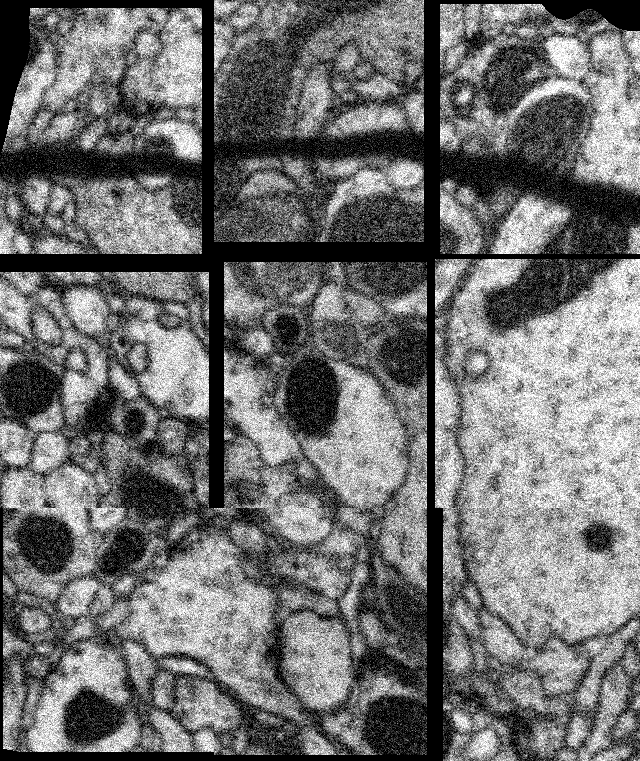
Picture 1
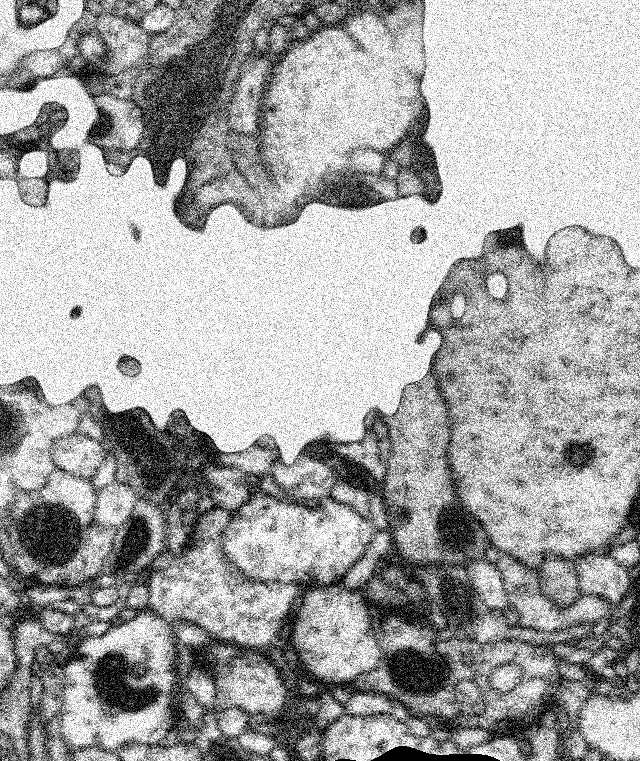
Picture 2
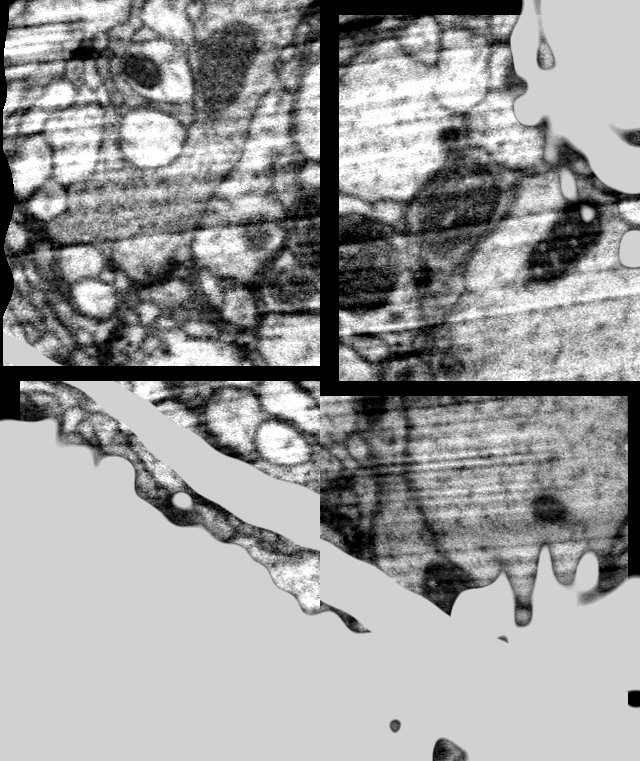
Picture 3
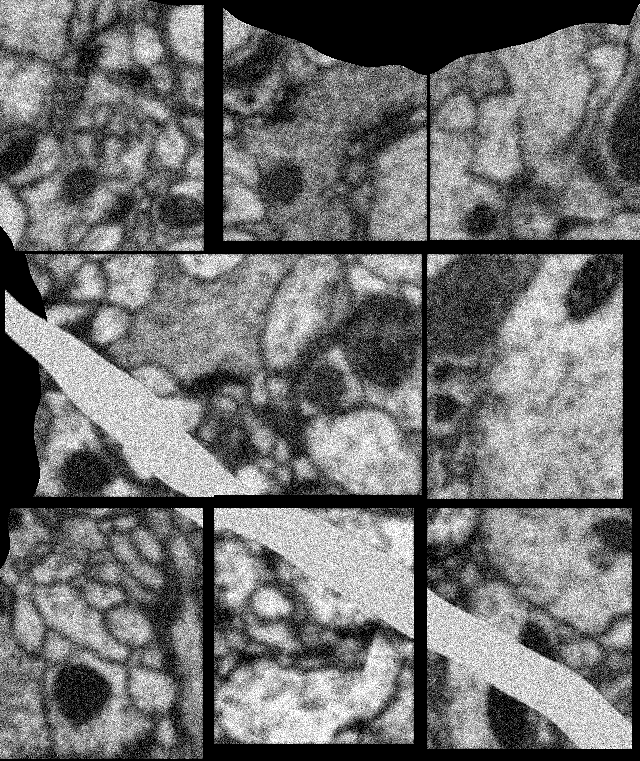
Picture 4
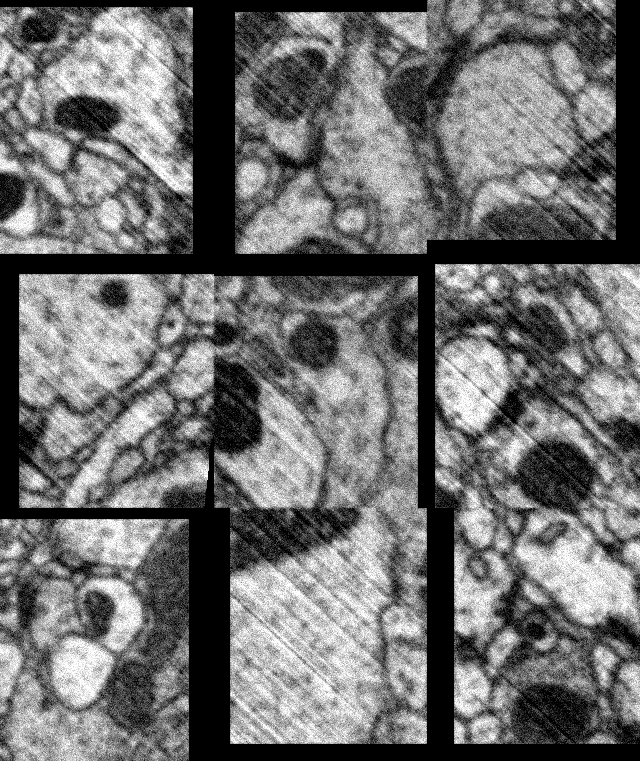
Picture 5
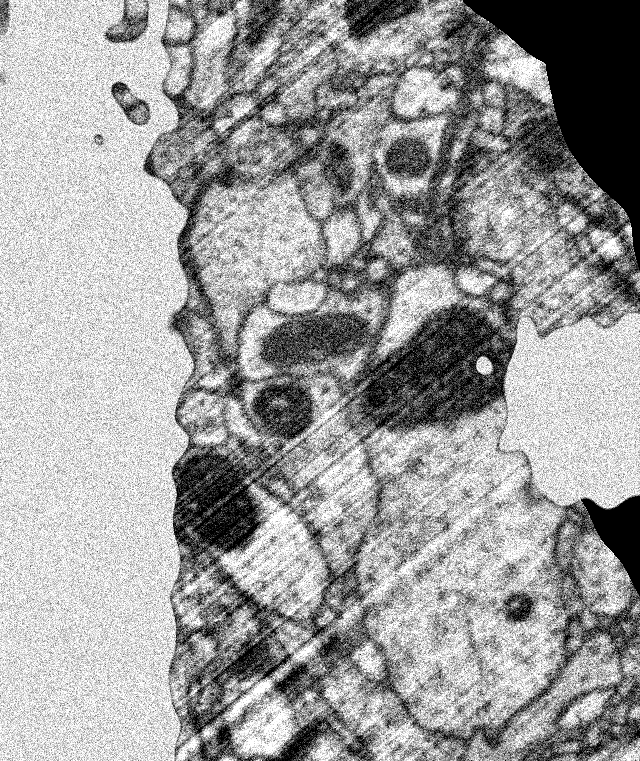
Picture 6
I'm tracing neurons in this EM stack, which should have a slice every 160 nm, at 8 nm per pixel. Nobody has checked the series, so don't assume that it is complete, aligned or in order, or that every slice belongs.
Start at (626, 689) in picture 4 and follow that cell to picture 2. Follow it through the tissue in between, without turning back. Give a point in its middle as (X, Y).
(521, 583)

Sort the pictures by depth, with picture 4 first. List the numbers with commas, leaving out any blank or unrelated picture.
4, 3, 2, 1, 5, 6

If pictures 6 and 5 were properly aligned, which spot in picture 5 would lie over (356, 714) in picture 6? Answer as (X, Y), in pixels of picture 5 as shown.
(573, 382)

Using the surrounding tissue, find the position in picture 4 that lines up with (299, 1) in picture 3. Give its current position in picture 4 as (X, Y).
(350, 128)

